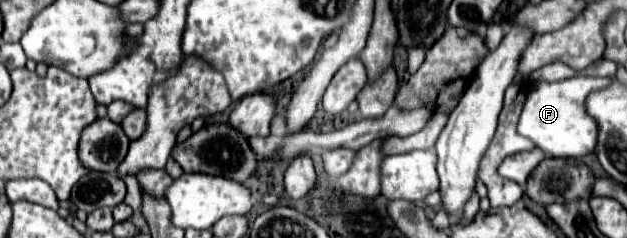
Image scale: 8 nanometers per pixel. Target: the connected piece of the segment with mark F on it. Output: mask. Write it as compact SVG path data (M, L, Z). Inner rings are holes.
M568 78L558 82L538 82L528 92L518 132L530 138L548 158L582 158L596 146L596 122L586 114L584 98L596 88L608 86L608 78Z

